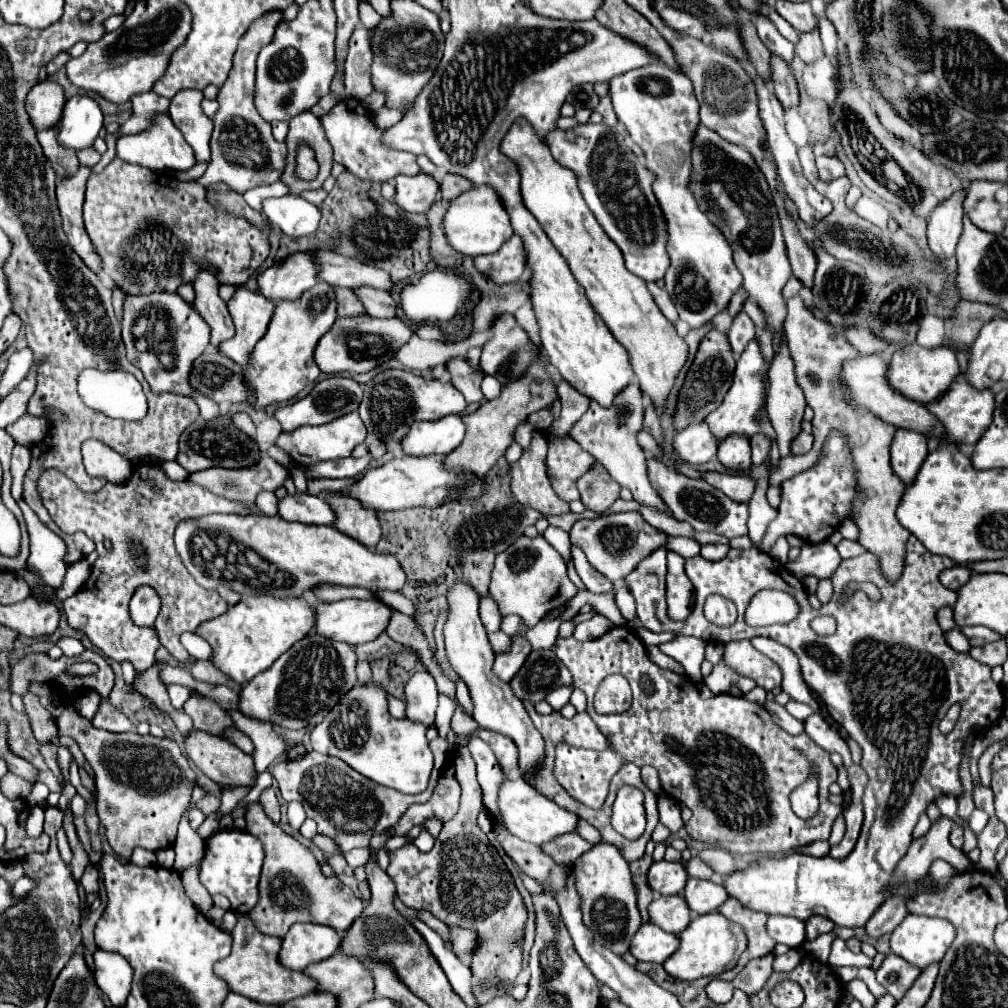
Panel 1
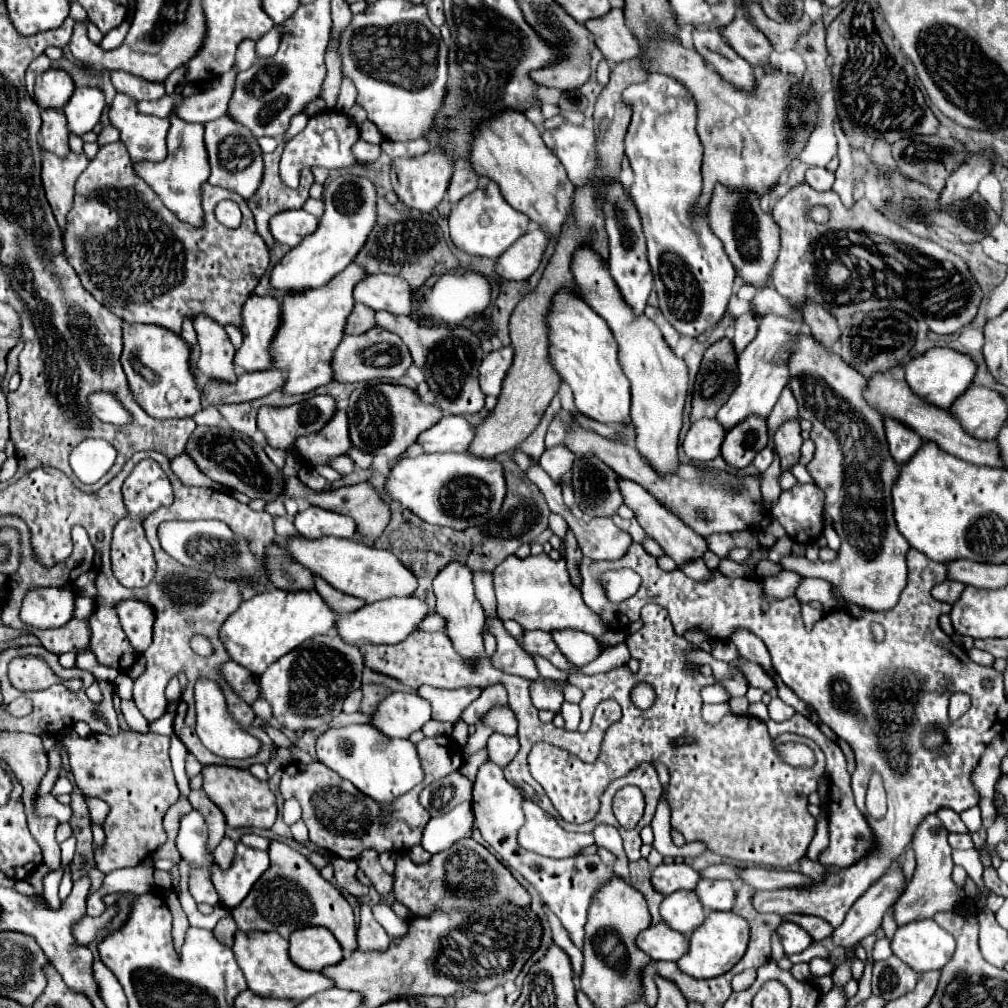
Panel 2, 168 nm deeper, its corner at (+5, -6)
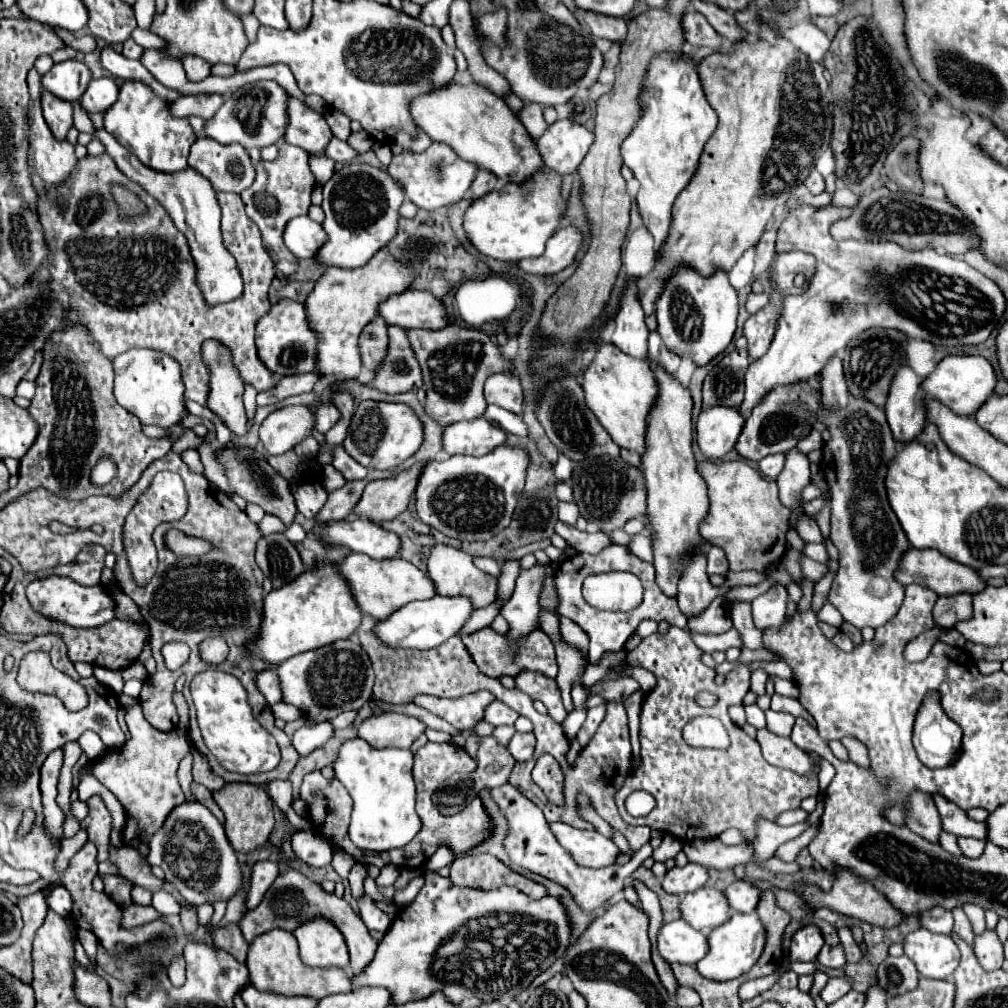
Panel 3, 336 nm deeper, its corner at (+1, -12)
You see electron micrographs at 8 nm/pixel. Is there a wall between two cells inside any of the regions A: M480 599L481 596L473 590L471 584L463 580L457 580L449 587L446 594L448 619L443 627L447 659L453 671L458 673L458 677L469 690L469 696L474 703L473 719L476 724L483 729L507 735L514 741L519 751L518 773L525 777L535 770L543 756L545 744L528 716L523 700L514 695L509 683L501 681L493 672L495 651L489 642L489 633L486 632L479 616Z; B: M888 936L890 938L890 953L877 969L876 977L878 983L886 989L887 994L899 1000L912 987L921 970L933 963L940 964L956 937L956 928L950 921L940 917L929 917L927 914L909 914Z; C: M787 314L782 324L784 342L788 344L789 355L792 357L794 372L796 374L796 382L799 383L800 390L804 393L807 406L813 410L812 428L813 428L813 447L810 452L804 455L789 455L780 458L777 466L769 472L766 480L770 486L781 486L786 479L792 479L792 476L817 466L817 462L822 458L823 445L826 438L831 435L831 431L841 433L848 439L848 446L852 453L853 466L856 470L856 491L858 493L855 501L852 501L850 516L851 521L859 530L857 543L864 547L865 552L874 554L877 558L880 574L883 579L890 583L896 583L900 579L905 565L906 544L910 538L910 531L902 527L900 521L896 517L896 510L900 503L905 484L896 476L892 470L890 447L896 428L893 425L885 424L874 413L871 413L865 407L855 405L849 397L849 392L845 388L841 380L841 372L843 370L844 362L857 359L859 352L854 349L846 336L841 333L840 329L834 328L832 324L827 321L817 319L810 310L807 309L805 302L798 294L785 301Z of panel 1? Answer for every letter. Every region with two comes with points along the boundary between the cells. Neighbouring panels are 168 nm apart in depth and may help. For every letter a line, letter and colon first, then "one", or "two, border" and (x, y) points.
A: one
B: two, border (890, 952), (901, 956), (920, 970)
C: one

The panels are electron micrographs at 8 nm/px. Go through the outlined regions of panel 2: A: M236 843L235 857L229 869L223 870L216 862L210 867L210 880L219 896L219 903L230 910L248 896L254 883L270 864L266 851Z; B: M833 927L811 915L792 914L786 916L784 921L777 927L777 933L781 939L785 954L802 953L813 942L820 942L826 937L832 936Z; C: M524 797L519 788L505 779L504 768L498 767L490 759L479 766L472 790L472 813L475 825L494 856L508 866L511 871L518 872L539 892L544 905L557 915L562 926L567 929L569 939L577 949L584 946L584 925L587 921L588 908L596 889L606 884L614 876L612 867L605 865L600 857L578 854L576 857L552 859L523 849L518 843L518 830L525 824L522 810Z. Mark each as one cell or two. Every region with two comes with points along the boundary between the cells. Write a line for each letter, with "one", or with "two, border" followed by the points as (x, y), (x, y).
A: one
B: two, border (784, 920), (790, 920), (798, 924), (814, 941)
C: one

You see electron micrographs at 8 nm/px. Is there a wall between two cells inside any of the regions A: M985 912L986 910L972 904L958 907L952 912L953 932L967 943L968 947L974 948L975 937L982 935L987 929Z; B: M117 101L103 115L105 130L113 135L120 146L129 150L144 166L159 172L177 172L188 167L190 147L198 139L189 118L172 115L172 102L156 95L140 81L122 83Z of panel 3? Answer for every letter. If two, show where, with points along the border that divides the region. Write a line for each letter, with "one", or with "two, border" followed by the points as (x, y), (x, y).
A: two, border (963, 908), (962, 911), (969, 921), (975, 936)
B: one

